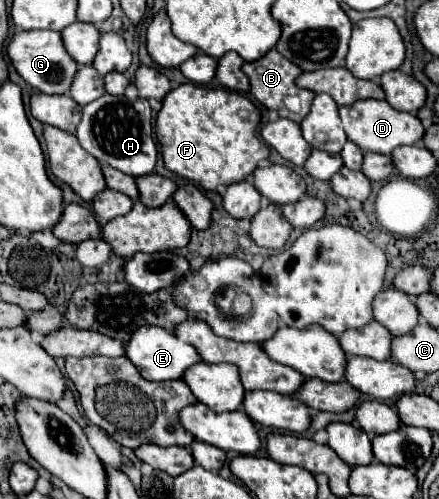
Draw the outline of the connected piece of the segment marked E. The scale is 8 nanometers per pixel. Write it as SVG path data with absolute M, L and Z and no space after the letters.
M143 325L141 329L137 329L137 333L133 333L129 343L125 345L125 357L137 367L141 377L145 377L147 381L181 379L183 371L199 361L199 355L191 345L187 345L185 341L179 341L173 333L153 325Z

